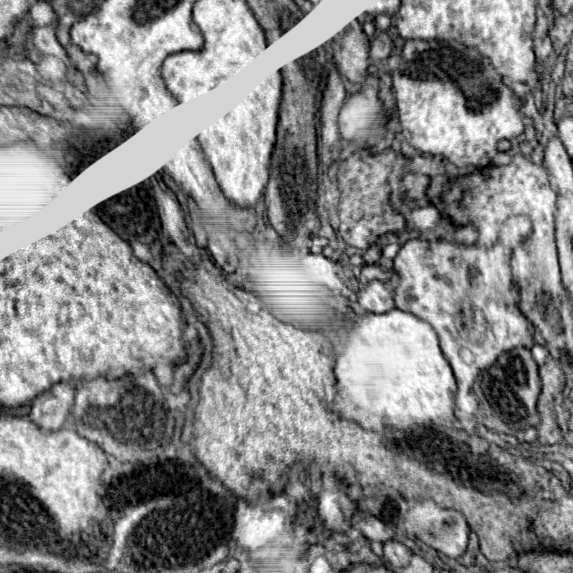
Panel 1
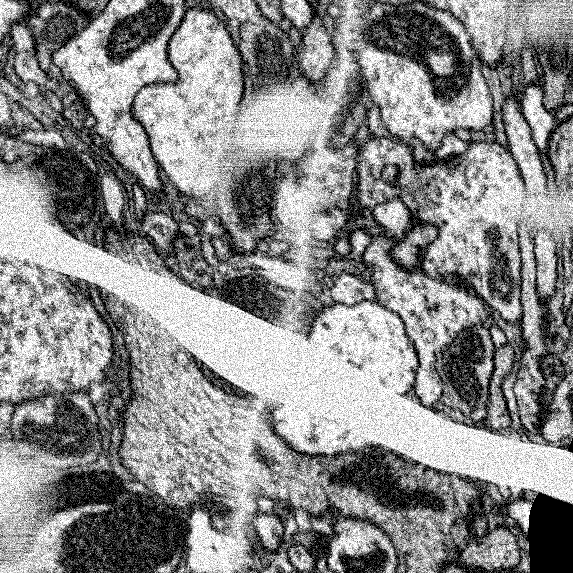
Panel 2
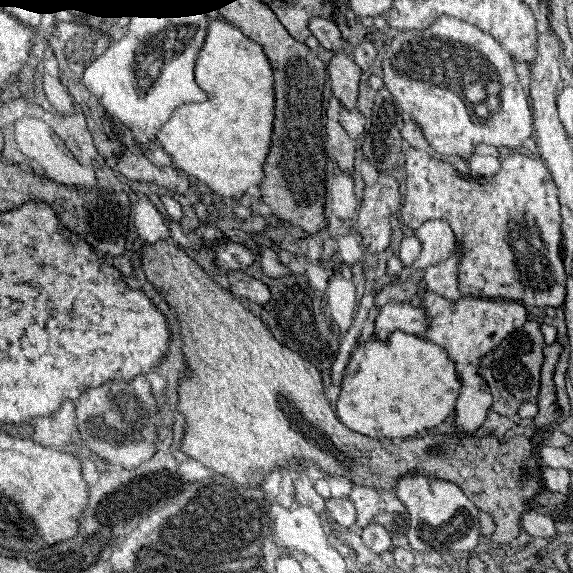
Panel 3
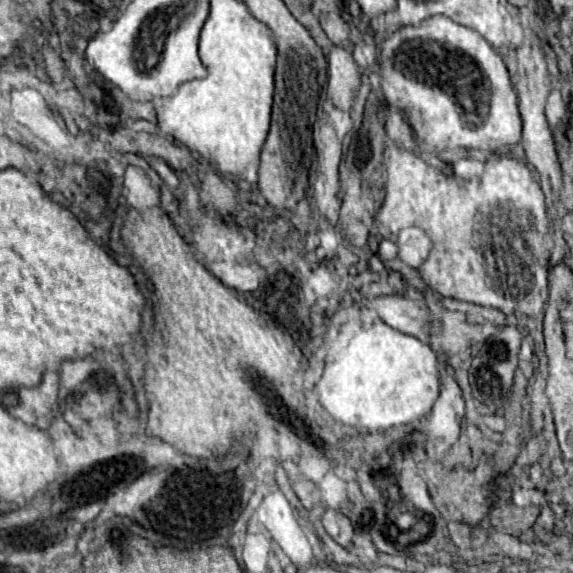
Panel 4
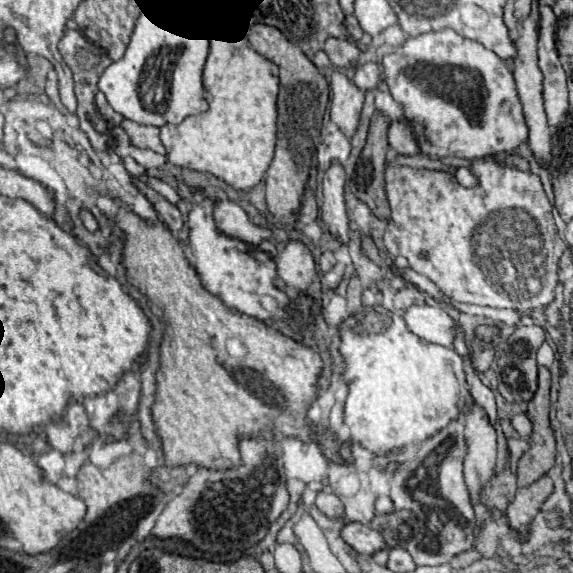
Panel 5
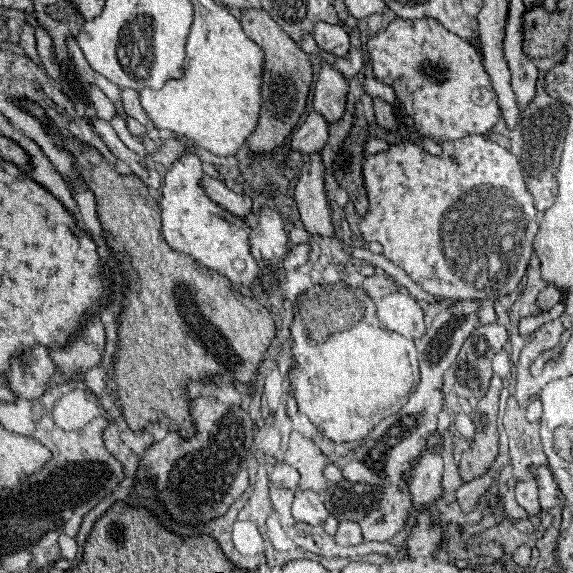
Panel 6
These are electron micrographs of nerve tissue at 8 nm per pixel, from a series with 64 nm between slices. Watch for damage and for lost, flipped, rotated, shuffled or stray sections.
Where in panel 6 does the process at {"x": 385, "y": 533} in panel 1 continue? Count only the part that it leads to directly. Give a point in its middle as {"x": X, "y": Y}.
{"x": 309, "y": 508}

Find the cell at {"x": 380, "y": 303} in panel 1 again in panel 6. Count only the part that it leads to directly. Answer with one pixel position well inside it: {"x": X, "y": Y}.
{"x": 400, "y": 313}

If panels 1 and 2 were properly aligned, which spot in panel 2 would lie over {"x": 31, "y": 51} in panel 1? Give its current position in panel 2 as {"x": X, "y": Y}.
{"x": 13, "y": 75}

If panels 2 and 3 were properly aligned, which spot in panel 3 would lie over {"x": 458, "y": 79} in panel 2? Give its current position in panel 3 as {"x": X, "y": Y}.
{"x": 493, "y": 99}

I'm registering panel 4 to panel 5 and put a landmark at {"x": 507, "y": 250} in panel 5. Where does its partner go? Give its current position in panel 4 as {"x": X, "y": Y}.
{"x": 500, "y": 242}

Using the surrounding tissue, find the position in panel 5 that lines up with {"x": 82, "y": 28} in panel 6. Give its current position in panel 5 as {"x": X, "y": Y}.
{"x": 103, "y": 71}

